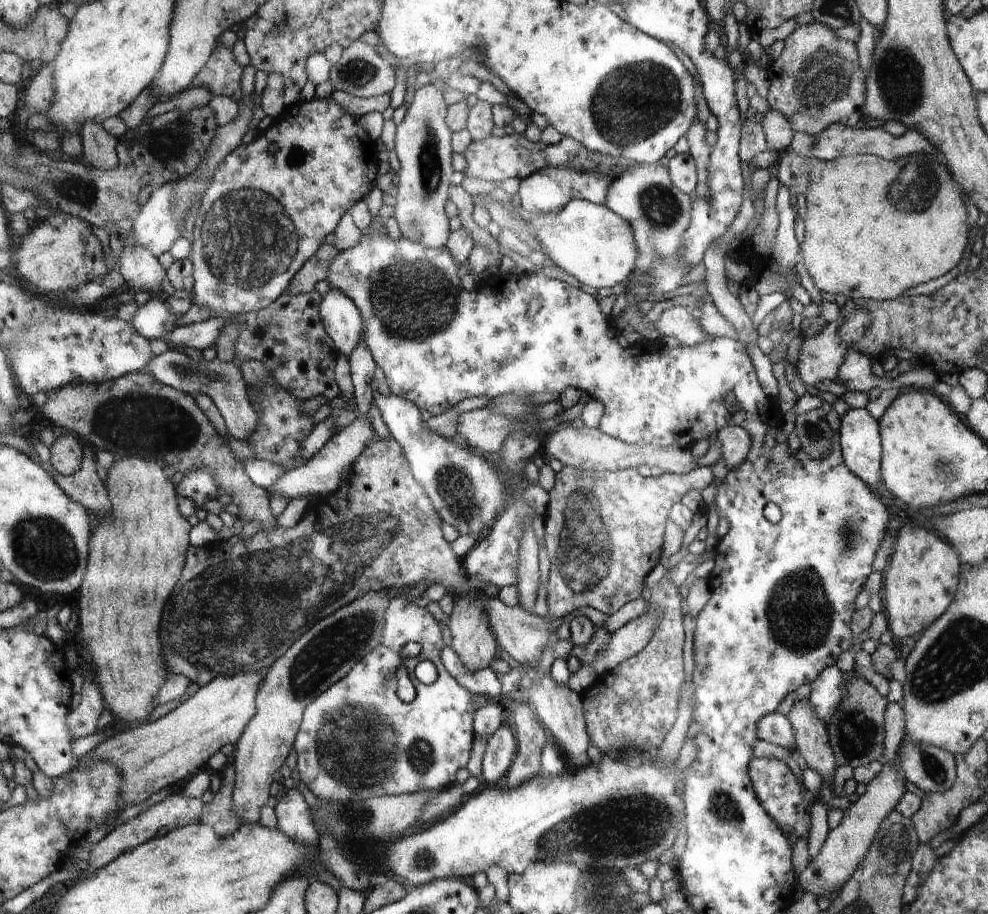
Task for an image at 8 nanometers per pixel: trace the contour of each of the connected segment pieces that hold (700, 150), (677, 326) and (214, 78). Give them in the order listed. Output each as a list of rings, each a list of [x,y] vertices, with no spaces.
[[[698,121],[698,124],[693,124],[689,133],[685,136],[689,143],[689,154],[695,163],[697,171],[697,186],[695,195],[700,198],[708,198],[710,188],[708,188],[708,164],[711,154],[711,146],[706,142],[706,130],[704,124]]]
[[[680,305],[668,308],[656,325],[661,330],[662,338],[672,337],[688,348],[692,348],[694,344],[702,344],[702,340],[708,338],[708,334],[700,330],[700,320],[695,320],[690,314],[690,309]]]
[[[221,43],[217,51],[214,52],[213,59],[198,76],[193,87],[208,86],[215,96],[230,96],[236,102],[241,103],[240,78],[242,78],[242,70],[244,70],[244,67],[237,64],[233,48]]]

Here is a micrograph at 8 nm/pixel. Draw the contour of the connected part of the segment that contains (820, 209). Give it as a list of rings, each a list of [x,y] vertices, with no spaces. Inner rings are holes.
[[[791,149],[779,153],[779,161],[776,166],[780,185],[786,185],[793,196],[797,193],[802,193],[806,196],[807,211],[803,215],[806,232],[804,242],[800,245],[800,258],[803,260],[806,271],[810,274],[816,288],[831,295],[843,294],[849,300],[866,298],[886,302],[899,299],[900,294],[906,288],[912,288],[912,286],[918,286],[918,284],[924,284],[934,280],[934,278],[944,276],[962,260],[962,252],[964,252],[964,248],[968,244],[968,232],[970,232],[968,210],[966,210],[964,202],[962,202],[962,192],[958,190],[959,185],[952,180],[946,164],[938,162],[940,158],[942,158],[941,154],[937,156],[918,155],[890,161],[881,159],[878,156],[862,155],[822,161],[813,156],[802,158],[802,156],[793,153]]]

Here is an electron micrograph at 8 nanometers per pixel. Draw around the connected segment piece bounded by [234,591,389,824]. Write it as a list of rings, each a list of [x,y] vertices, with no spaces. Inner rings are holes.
[[[371,592],[339,611],[321,619],[304,632],[293,645],[267,670],[265,681],[257,694],[257,715],[253,717],[240,742],[235,746],[234,810],[241,824],[260,824],[261,809],[266,806],[272,776],[286,762],[292,750],[294,736],[301,729],[305,709],[329,690],[338,680],[345,679],[354,664],[361,663],[382,643],[385,611],[389,607],[386,592]]]

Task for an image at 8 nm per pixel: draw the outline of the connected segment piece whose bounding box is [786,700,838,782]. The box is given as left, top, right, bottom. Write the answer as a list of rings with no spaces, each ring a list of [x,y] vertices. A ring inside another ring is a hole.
[[[797,700],[792,710],[786,714],[786,718],[788,718],[788,722],[790,722],[794,730],[794,748],[796,748],[796,751],[802,755],[802,758],[804,758],[809,768],[812,768],[812,770],[820,774],[823,782],[832,782],[838,764],[836,763],[835,755],[829,744],[826,723],[816,716],[816,712],[814,712],[813,707],[810,706],[809,700]]]

